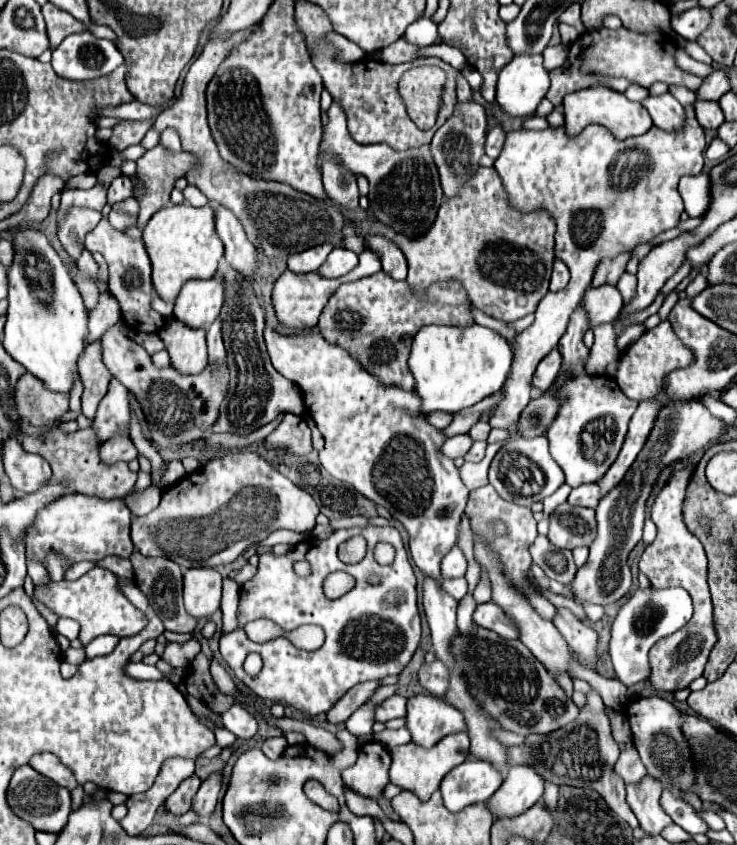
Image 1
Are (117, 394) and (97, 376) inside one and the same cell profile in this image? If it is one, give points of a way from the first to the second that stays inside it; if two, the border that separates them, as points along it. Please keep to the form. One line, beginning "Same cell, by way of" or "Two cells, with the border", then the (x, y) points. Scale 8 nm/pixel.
Two cells, with the border (93, 419), (95, 418), (97, 407), (100, 403), (100, 400), (102, 400), (102, 398), (108, 393), (109, 383), (113, 377)

